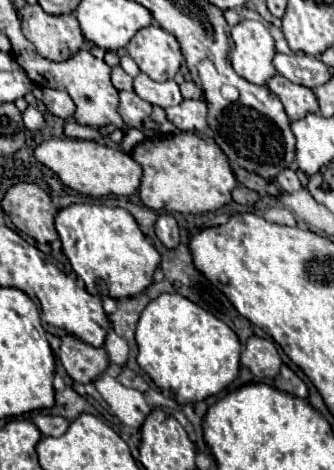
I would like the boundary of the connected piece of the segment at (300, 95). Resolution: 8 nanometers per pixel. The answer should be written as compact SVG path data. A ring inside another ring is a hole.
M274 75L268 81L268 89L280 97L290 121L304 119L308 113L318 113L316 97L314 97L312 89L308 89L308 87L300 87L296 83L284 79L282 75Z

